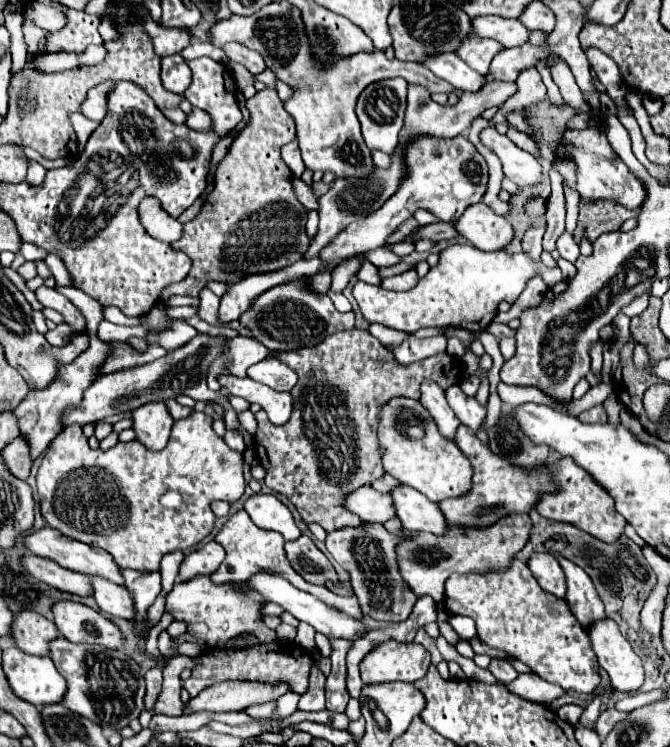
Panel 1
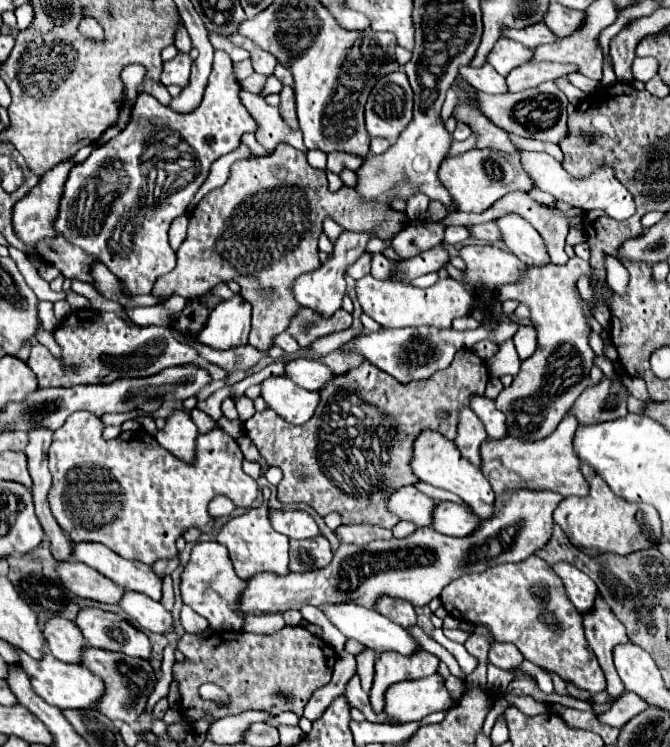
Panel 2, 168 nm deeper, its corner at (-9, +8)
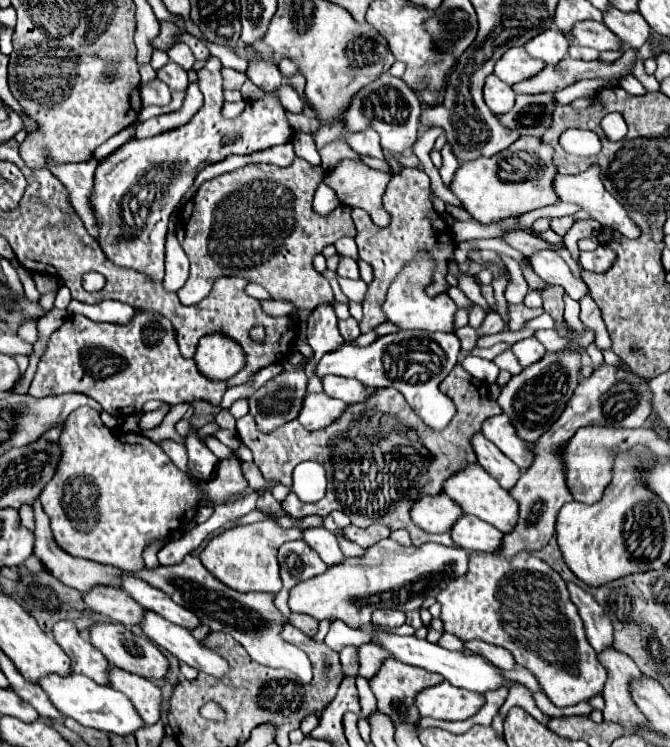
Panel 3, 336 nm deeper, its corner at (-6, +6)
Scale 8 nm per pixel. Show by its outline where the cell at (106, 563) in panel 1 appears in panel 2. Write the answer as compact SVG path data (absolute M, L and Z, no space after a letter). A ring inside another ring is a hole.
M75 545L75 561L81 561L101 575L109 577L113 583L127 591L143 593L155 601L161 601L161 577L139 561L129 561L111 553L105 545Z

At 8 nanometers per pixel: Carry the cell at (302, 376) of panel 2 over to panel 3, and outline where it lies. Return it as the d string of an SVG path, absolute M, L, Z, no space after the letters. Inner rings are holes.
M324 375L320 381L322 381L322 387L324 387L326 395L342 399L344 403L364 401L366 395L368 395L366 387L360 381L356 381L356 379L336 377L336 375Z

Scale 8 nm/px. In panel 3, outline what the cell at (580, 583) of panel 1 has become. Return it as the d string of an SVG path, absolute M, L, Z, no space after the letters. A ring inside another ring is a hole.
M614 645L600 651L598 659L608 671L608 679L602 691L602 697L606 701L606 707L602 711L604 719L620 723L628 731L634 731L646 721L646 717L634 705L628 689L628 681L640 675L640 669L636 667L636 663L632 663L632 659L628 659L628 655L624 655L622 651L616 651Z

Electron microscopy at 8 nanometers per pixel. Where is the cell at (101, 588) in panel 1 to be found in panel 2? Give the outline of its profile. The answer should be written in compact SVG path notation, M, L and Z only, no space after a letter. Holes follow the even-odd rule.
M125 591L123 601L119 601L119 607L133 617L143 629L151 631L151 633L171 633L173 631L173 615L159 603L159 601L151 601L151 597L143 595L143 593L131 593Z

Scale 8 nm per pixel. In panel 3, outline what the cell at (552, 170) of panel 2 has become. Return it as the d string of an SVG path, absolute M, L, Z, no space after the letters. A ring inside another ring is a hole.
M590 165L586 171L578 173L578 175L560 175L558 173L554 179L554 191L560 201L578 205L580 209L584 209L590 215L590 219L598 221L600 225L608 225L612 229L618 229L622 235L626 235L630 239L636 239L640 235L640 229L630 221L626 209L606 191L606 187L600 179L600 165Z

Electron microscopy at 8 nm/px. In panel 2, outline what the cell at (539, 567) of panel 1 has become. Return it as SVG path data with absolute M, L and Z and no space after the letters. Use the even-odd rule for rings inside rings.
M553 565L555 573L559 573L559 577L565 583L567 595L571 599L571 603L575 605L575 609L581 615L587 615L593 611L595 605L595 597L597 597L597 585L579 569L575 569L573 565Z

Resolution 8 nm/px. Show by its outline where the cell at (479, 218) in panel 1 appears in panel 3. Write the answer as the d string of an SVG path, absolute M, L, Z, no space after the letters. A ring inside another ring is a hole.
M546 249L534 251L528 257L528 261L538 277L542 277L548 283L562 285L572 299L578 301L582 295L586 295L586 283L572 275L570 267L564 263L564 259L556 251L546 251Z

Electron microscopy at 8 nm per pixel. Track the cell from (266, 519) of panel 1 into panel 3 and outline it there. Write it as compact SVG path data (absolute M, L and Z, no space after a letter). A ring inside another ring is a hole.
M324 527L304 529L302 531L302 541L308 543L312 549L316 549L322 555L326 565L334 565L334 563L340 563L344 559L336 537L330 531L326 531Z

